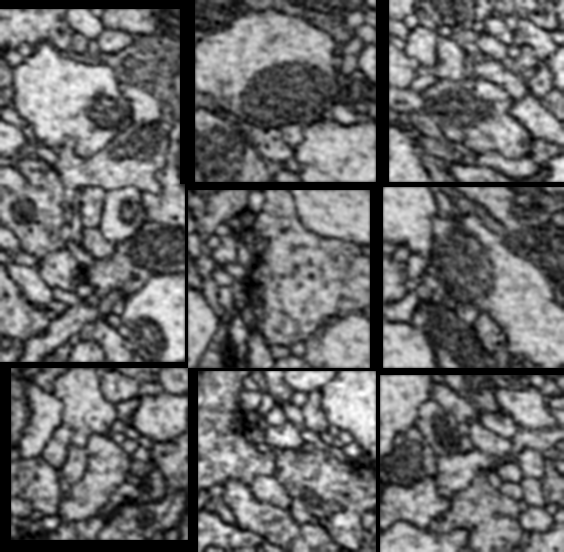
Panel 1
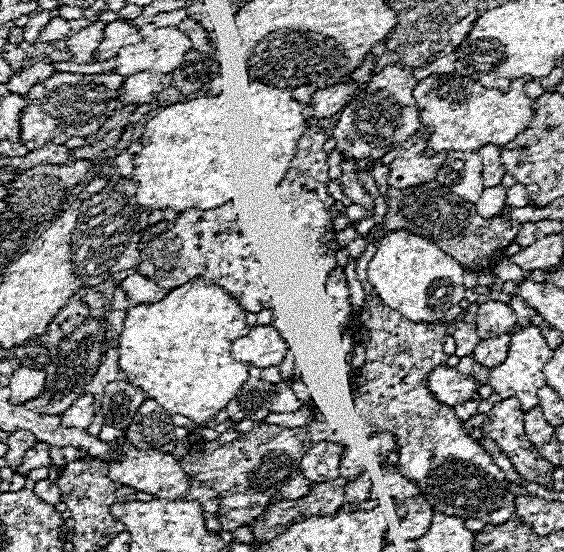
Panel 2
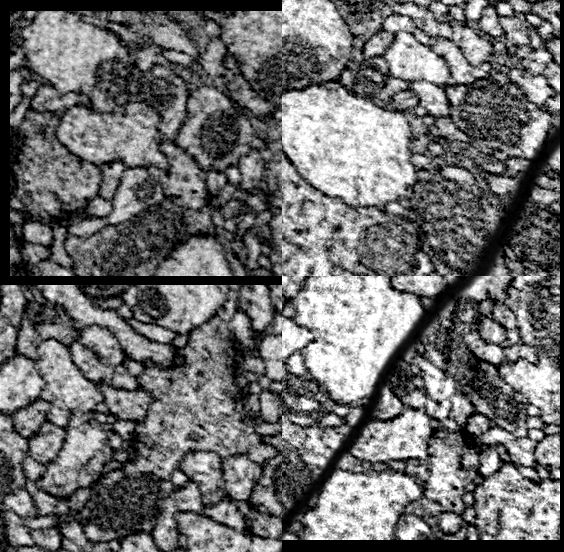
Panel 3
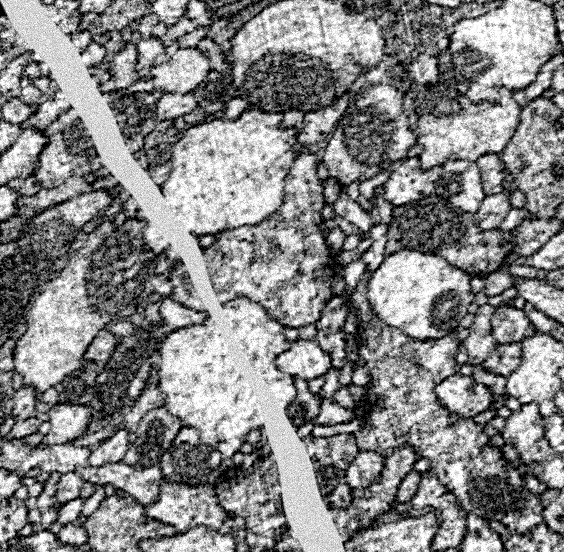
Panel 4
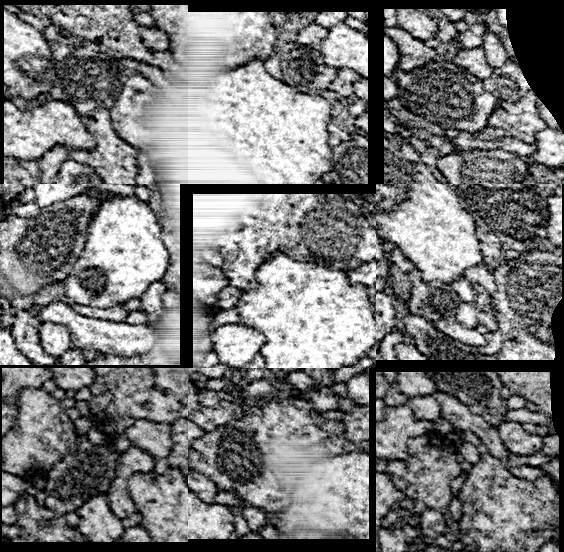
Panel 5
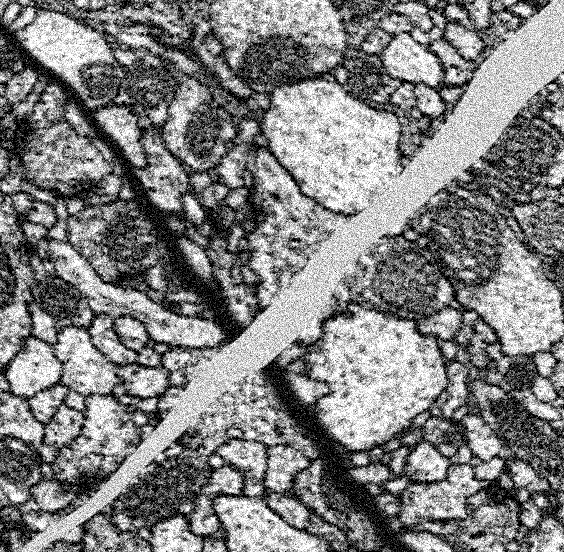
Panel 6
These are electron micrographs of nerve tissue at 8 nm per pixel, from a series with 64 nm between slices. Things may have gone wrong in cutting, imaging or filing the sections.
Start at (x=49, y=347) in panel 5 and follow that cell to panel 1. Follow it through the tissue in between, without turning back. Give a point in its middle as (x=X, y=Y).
(x=88, y=357)

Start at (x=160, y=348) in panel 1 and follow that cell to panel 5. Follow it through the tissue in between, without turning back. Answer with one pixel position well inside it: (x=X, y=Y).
(x=125, y=252)

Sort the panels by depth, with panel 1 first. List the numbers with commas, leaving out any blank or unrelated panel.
1, 4, 2, 3, 6, 5

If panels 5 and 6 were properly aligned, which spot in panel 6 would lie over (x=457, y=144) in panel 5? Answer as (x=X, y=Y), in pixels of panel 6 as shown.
(x=539, y=197)

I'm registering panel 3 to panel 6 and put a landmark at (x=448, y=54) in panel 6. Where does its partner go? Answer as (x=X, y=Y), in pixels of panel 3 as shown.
(x=460, y=58)

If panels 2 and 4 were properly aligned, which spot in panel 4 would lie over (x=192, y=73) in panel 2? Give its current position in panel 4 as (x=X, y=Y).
(x=209, y=94)

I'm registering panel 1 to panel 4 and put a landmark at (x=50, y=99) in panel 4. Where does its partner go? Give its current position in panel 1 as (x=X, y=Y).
(x=509, y=72)

